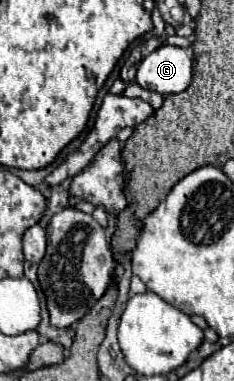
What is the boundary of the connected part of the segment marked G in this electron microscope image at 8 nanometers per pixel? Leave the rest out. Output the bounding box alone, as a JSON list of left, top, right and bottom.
[136,44,192,96]

